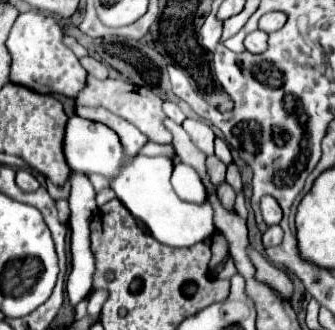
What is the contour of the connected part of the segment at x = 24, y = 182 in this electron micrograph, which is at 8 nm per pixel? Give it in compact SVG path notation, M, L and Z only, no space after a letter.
M17 170L17 186L25 192L33 192L39 188L39 182L29 170Z

